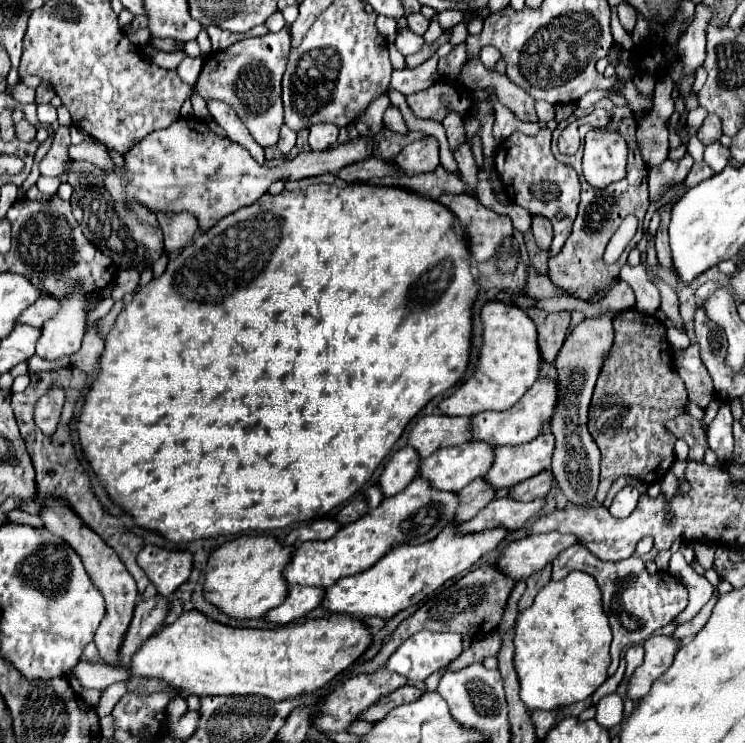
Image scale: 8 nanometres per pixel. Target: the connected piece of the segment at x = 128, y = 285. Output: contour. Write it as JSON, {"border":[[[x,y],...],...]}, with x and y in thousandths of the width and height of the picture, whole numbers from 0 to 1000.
{"border":[[[174,359],[173,362],[160,362],[157,365],[157,376],[154,376],[154,389],[152,389],[149,398],[153,405],[160,405],[165,402],[168,394],[173,394],[173,392],[179,392],[181,386],[184,386],[184,381],[187,381],[187,365]]]}

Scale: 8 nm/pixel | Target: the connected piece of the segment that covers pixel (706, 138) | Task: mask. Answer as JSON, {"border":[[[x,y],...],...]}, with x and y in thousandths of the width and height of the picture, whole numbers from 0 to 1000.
{"border":[[[952,152],[949,157],[946,157],[941,171],[938,171],[938,190],[941,190],[944,195],[954,195],[954,192],[962,192],[969,182],[968,160],[962,157],[962,155]]]}

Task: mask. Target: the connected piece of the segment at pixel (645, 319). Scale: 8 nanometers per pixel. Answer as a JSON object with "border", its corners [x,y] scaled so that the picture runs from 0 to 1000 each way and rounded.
{"border":[[[842,416],[826,424],[823,440],[826,440],[826,464],[799,518],[788,572],[796,594],[807,607],[809,631],[807,631],[807,650],[799,666],[804,677],[812,674],[817,655],[834,639],[847,639],[863,647],[866,653],[877,653],[901,631],[901,626],[906,623],[906,607],[903,607],[906,585],[893,575],[893,567],[919,556],[919,540],[922,540],[919,518],[903,494],[903,472],[893,456],[893,437],[882,432],[877,424],[866,424],[855,416]]]}

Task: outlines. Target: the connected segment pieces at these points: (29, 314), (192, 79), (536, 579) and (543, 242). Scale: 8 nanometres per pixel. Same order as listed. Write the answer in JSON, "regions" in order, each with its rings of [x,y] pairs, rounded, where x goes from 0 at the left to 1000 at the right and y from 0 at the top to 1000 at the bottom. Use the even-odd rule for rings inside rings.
{"regions":[[[[58,402],[58,405],[42,410],[36,419],[31,419],[31,421],[23,427],[23,435],[42,437],[42,440],[55,440],[60,429],[66,429],[68,424],[74,424],[74,419],[77,419],[77,405],[71,405],[71,402]]],[[[248,77],[240,90],[238,90],[238,98],[246,109],[251,109],[254,114],[262,114],[264,112],[264,104],[270,98],[270,90],[272,90],[272,82],[270,79],[256,79],[256,77]]],[[[732,760],[723,771],[718,771],[718,774],[713,774],[713,777],[707,779],[707,793],[705,793],[702,803],[697,806],[697,825],[705,822],[705,820],[715,812],[715,806],[721,803],[721,798],[729,793],[729,787],[732,787],[737,779],[740,779],[740,760]]],[[[715,292],[715,303],[713,303],[718,327],[723,335],[737,338],[740,332],[740,322],[742,322],[742,311],[740,311],[740,300],[734,300],[734,295],[729,292]]]]}

